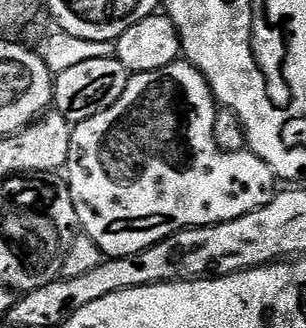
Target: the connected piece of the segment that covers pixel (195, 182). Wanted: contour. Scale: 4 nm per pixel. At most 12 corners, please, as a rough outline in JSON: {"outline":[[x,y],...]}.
{"outline":[[178,59],[73,125],[67,184],[106,258],[234,221],[273,172],[215,143]]}

